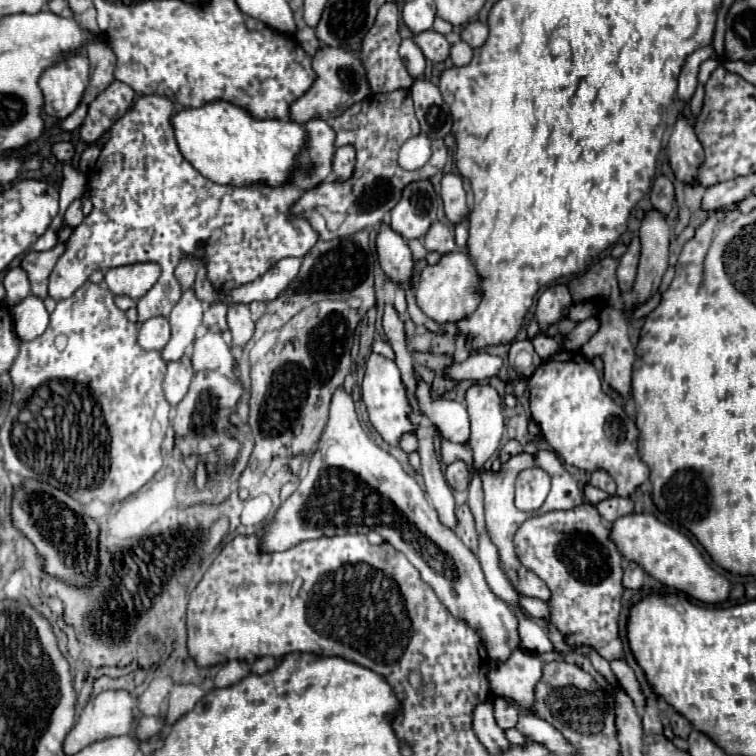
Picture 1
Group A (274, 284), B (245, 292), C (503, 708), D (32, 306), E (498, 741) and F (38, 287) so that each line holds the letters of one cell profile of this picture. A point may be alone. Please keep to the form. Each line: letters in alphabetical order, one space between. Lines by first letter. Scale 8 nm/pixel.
A B
C
D
E
F

